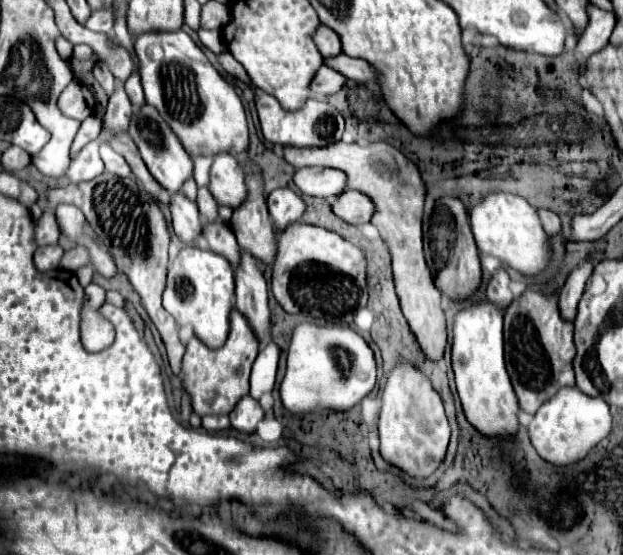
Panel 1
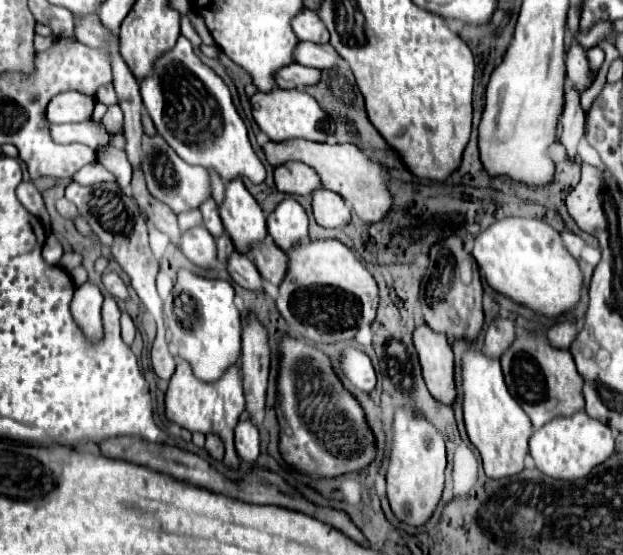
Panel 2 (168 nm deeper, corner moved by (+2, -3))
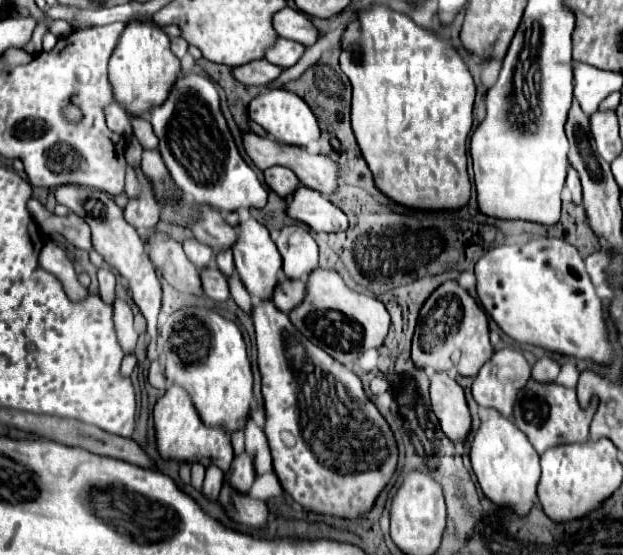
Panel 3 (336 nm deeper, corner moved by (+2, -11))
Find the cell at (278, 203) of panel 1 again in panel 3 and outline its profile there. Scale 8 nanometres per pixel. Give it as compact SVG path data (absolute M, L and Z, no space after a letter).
M299 224L285 226L277 240L277 250L283 258L283 272L289 280L305 280L319 264L317 242Z

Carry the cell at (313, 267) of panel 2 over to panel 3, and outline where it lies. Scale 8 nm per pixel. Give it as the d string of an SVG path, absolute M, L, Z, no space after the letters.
M321 268L307 278L307 296L289 318L307 340L323 348L347 368L351 368L351 364L369 348L379 348L389 332L389 312L375 296L363 296L349 290L335 270Z

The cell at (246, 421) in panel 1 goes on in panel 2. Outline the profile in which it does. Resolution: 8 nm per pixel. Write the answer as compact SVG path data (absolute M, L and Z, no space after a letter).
M241 420L235 426L235 448L237 454L253 464L259 456L259 428L251 424L251 420Z

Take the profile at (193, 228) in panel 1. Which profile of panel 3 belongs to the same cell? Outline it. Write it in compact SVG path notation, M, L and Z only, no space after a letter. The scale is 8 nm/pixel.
M205 268L201 270L201 282L205 294L215 300L215 302L225 302L231 298L229 294L229 284L227 278L217 270L217 268Z

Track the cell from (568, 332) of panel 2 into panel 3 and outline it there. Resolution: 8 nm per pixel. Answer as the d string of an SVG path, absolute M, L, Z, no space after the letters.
M539 358L531 370L531 378L535 382L541 382L541 384L549 384L549 382L555 382L559 376L559 364L551 358Z

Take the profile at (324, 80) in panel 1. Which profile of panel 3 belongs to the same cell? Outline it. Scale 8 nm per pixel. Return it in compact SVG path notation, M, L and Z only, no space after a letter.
M253 60L249 64L233 68L231 72L243 84L261 86L261 84L273 82L281 74L281 68L275 66L275 64L271 64L271 62L267 62L267 60Z

